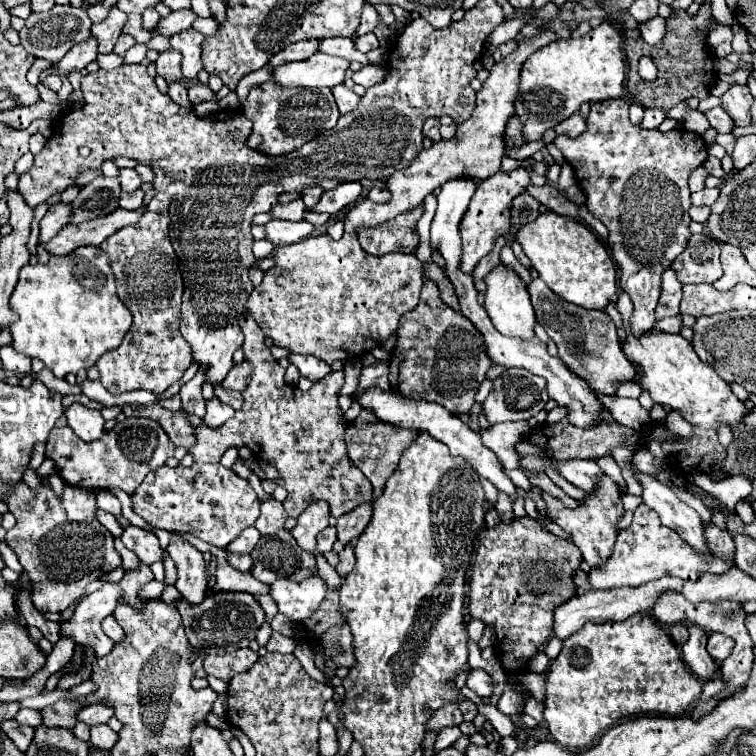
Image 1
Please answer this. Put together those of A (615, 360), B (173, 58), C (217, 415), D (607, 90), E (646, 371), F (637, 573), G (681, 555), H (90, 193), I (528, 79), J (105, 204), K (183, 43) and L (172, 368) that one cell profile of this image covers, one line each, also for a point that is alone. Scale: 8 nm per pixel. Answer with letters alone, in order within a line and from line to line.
A
B
C
D I
E
F G
H J
K
L

